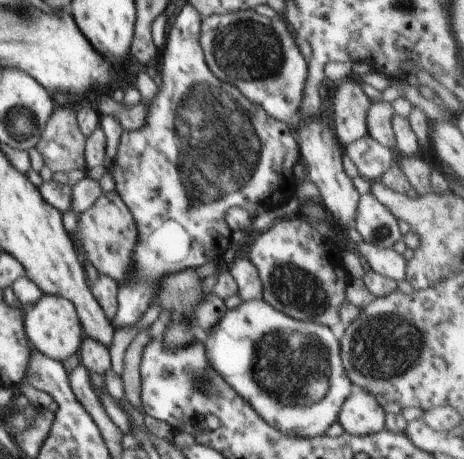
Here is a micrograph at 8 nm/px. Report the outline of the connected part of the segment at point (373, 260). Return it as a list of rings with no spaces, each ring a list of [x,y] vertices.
[[[363,240],[358,243],[358,250],[361,256],[368,261],[372,271],[393,278],[396,282],[405,278],[407,261],[403,255],[394,251],[392,247],[378,248]]]

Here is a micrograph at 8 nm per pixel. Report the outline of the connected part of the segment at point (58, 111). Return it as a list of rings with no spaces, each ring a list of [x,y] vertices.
[[[56,105],[36,148],[53,173],[65,174],[86,170],[85,140],[77,121],[76,108]]]

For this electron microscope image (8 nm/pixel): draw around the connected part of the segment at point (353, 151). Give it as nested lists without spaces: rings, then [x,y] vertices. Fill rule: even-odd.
[[[368,133],[346,145],[344,152],[356,164],[360,176],[369,182],[380,180],[392,163],[397,160],[395,152],[382,146]]]

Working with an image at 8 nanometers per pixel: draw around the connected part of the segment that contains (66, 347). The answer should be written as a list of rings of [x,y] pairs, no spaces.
[[[43,294],[32,310],[25,312],[23,325],[26,339],[32,342],[33,348],[61,363],[72,354],[78,355],[85,337],[76,307],[69,300],[54,295]]]

